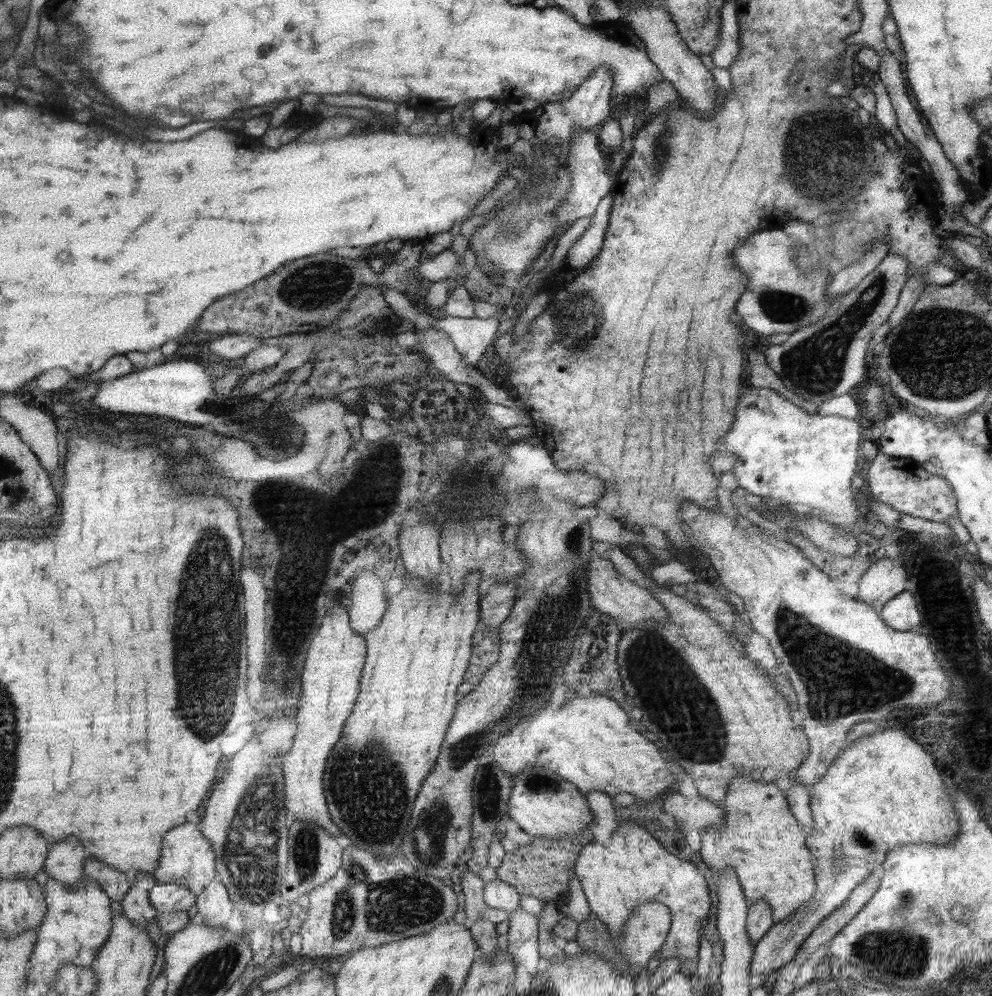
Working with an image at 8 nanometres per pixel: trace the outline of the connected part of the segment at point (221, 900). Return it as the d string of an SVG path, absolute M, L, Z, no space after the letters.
M215 879L203 888L196 896L197 920L207 927L233 926L231 921L231 901L227 896L227 889Z

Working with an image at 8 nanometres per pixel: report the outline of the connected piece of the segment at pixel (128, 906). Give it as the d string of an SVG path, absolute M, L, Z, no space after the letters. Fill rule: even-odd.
M141 873L135 875L135 885L128 890L125 899L121 902L123 913L139 927L145 928L149 921L157 915L155 907L151 905L147 892L156 885L152 873Z

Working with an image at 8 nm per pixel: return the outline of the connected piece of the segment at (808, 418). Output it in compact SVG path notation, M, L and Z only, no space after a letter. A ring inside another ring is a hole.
M747 384L747 389L739 396L739 403L735 405L735 421L731 422L731 427L721 437L721 445L725 452L737 456L730 471L737 478L739 488L772 503L779 500L791 504L805 504L813 508L814 513L833 514L833 516L855 514L853 490L849 482L857 464L857 446L859 446L857 422L837 415L810 415L805 409L791 404L791 401L775 393L773 389L757 388Z

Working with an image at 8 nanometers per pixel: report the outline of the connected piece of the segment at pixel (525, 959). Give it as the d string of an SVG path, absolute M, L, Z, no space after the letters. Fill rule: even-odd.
M517 907L508 913L508 920L505 951L513 959L513 965L523 966L529 973L529 978L533 978L540 958L537 942L537 917Z

